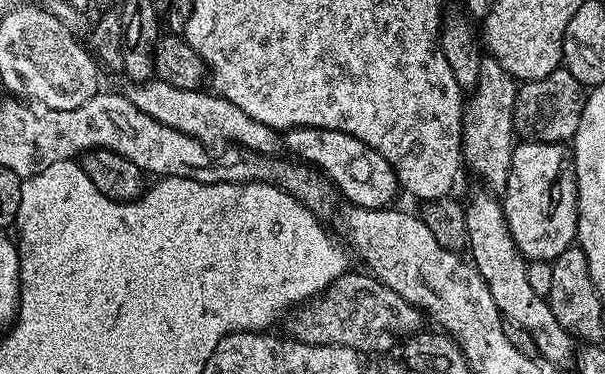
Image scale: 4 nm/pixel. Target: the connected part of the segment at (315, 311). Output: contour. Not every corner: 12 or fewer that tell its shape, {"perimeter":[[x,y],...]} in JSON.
{"perimeter":[[347,272],[296,309],[298,342],[389,350],[425,316]]}

